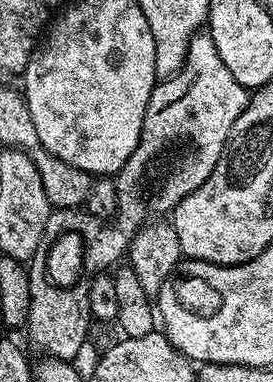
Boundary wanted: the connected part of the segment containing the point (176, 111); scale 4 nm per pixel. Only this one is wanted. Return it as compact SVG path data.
M197 32L190 40L186 60L180 71L171 78L157 81L155 88L152 89L152 95L146 104L146 116L142 120L138 144L134 152L130 152L130 160L126 160L126 164L114 178L116 183L114 217L111 220L96 218L84 208L53 209L52 215L46 220L42 244L38 244L34 256L26 266L30 288L26 331L28 330L29 340L41 350L39 352L41 355L56 357L66 362L76 360L84 341L88 338L88 329L94 326L90 312L90 284L97 274L103 274L109 268L115 267L127 255L128 245L144 225L157 216L167 215L212 175L222 156L224 145L228 143L230 128L234 128L234 120L242 116L242 112L248 106L249 97L249 87L238 84L238 80L230 76L230 68L222 64L222 56L218 56L214 40L206 32Z

